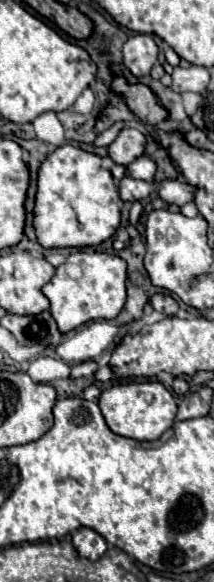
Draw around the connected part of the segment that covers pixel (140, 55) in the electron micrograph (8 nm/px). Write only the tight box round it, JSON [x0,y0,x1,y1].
[122,34,158,78]

